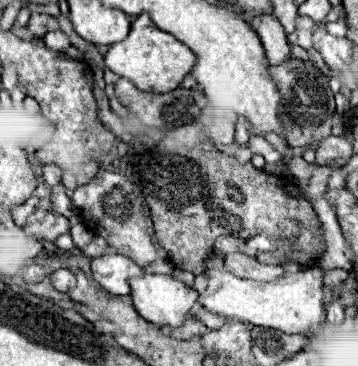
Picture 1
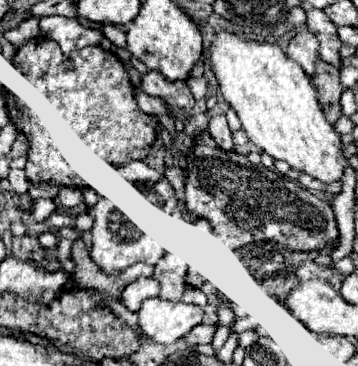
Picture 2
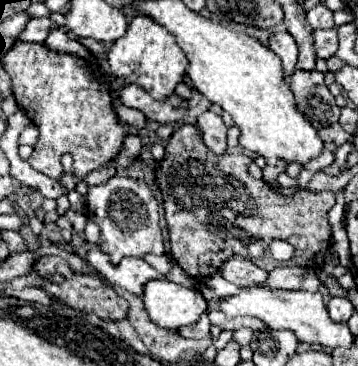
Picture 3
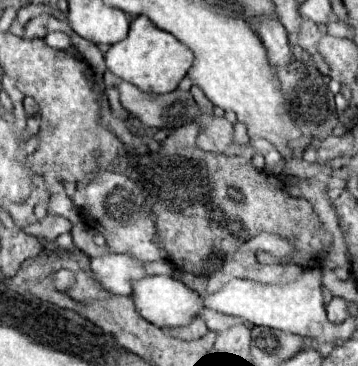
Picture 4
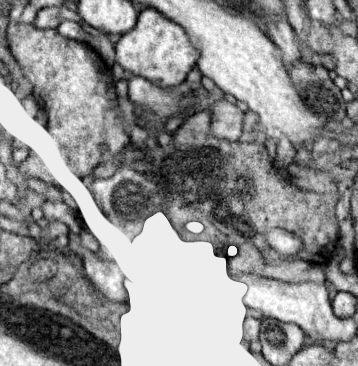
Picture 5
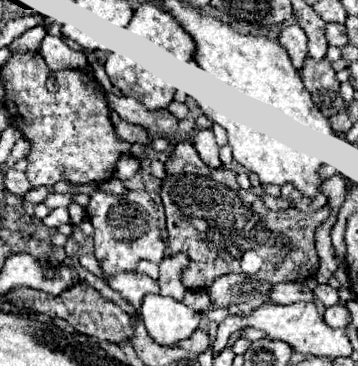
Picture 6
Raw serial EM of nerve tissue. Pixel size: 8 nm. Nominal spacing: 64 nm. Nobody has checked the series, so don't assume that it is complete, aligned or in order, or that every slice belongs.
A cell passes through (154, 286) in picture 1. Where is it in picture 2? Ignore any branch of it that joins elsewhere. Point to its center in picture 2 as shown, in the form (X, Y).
(171, 322)

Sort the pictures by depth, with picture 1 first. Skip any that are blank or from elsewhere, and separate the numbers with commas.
1, 4, 5, 3, 6, 2

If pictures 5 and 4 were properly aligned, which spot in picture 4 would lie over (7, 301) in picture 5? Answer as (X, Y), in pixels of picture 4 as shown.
(12, 296)

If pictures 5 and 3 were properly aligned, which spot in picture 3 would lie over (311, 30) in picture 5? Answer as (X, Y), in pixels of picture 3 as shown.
(308, 33)

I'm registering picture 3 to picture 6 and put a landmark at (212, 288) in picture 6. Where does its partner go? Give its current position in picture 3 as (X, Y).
(218, 275)

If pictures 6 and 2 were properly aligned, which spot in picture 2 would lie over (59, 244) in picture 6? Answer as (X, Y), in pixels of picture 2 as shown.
(54, 248)

